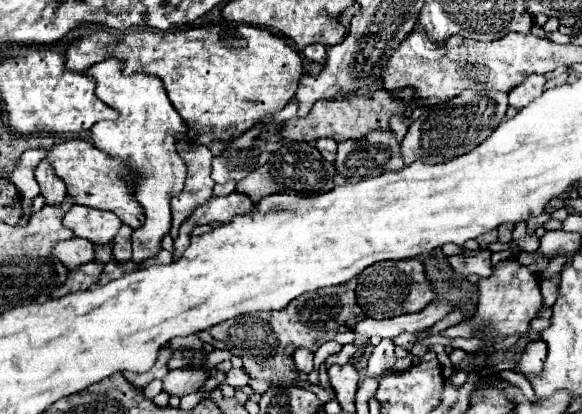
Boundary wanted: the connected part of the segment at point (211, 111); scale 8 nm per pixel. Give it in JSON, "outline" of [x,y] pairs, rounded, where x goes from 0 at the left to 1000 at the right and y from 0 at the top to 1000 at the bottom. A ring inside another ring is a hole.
{"outline":[[[378,63],[278,82],[258,68],[227,68],[182,106],[141,87],[117,111],[113,164],[148,174],[182,140],[203,140],[213,150],[213,179],[247,174],[271,184],[296,256],[323,300],[320,338],[354,353],[364,348],[371,362],[368,377],[375,377],[375,367],[419,324],[419,314],[430,314],[454,280],[467,280],[488,261],[509,227],[519,184],[519,140],[485,92],[440,63],[392,63],[395,82],[381,82]]]}

